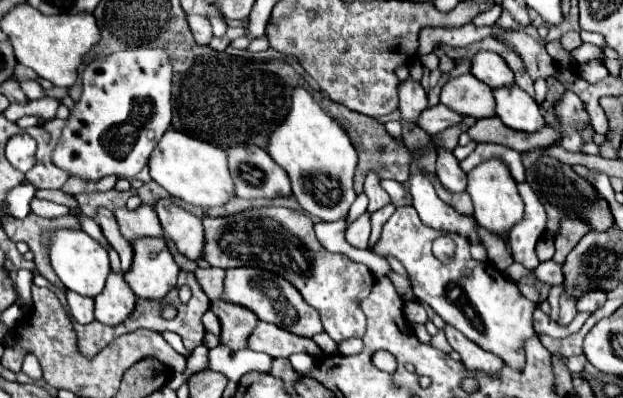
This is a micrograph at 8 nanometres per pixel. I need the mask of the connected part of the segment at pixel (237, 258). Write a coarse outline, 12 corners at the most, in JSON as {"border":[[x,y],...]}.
{"border":[[308,215],[204,217],[210,267],[296,285],[336,343],[364,335],[374,275],[318,243]]}

